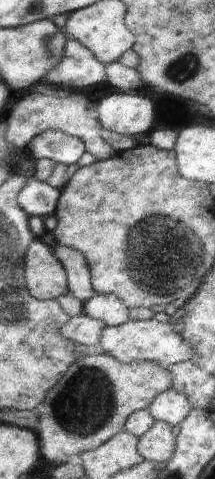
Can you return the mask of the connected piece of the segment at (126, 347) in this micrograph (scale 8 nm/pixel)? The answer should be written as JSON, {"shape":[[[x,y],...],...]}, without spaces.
{"shape":[[[154,318],[143,321],[130,319],[115,327],[104,327],[100,335],[100,346],[106,353],[124,363],[152,362],[154,360],[165,369],[179,362],[188,362],[194,356],[192,346],[174,331],[173,324],[160,322]]]}

